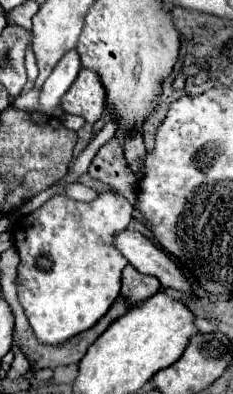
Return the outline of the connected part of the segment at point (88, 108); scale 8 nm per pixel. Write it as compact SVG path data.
M82 68L74 84L62 96L62 108L66 114L82 116L88 124L94 124L104 114L106 90L92 70Z

